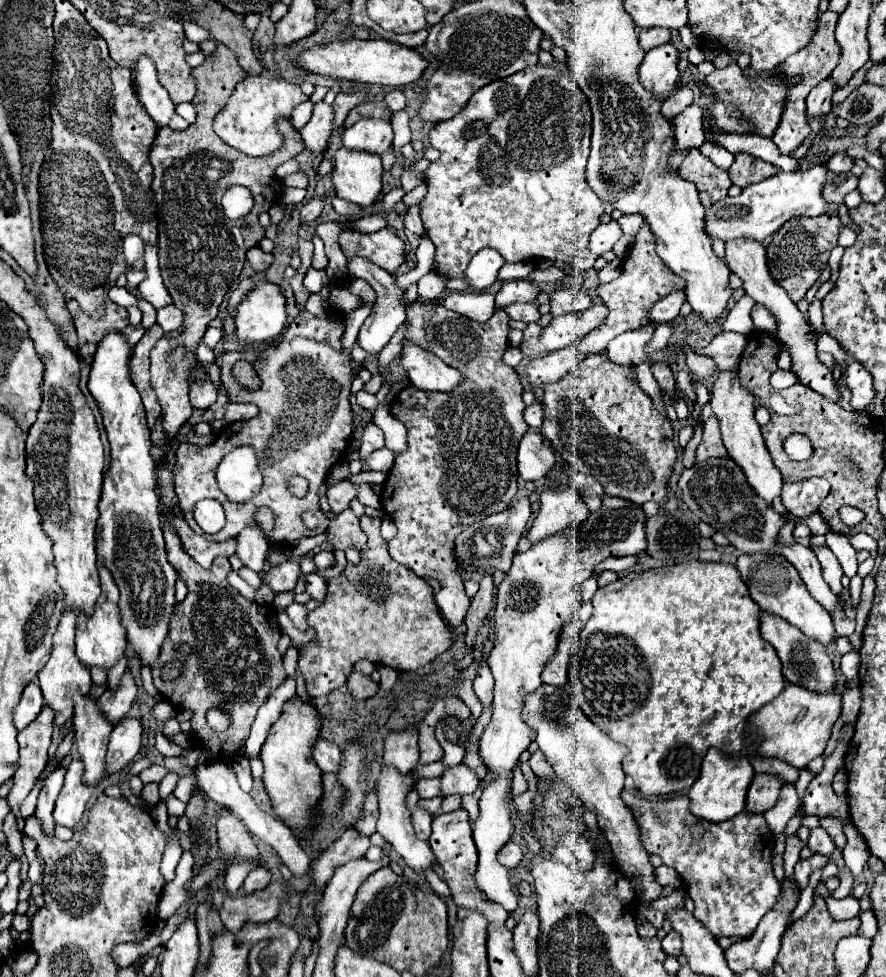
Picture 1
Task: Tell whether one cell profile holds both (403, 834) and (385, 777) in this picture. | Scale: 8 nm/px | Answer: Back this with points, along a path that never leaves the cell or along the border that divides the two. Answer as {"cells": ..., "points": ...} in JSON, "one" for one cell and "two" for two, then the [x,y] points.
{"cells":"one","points":[[392,806]]}

